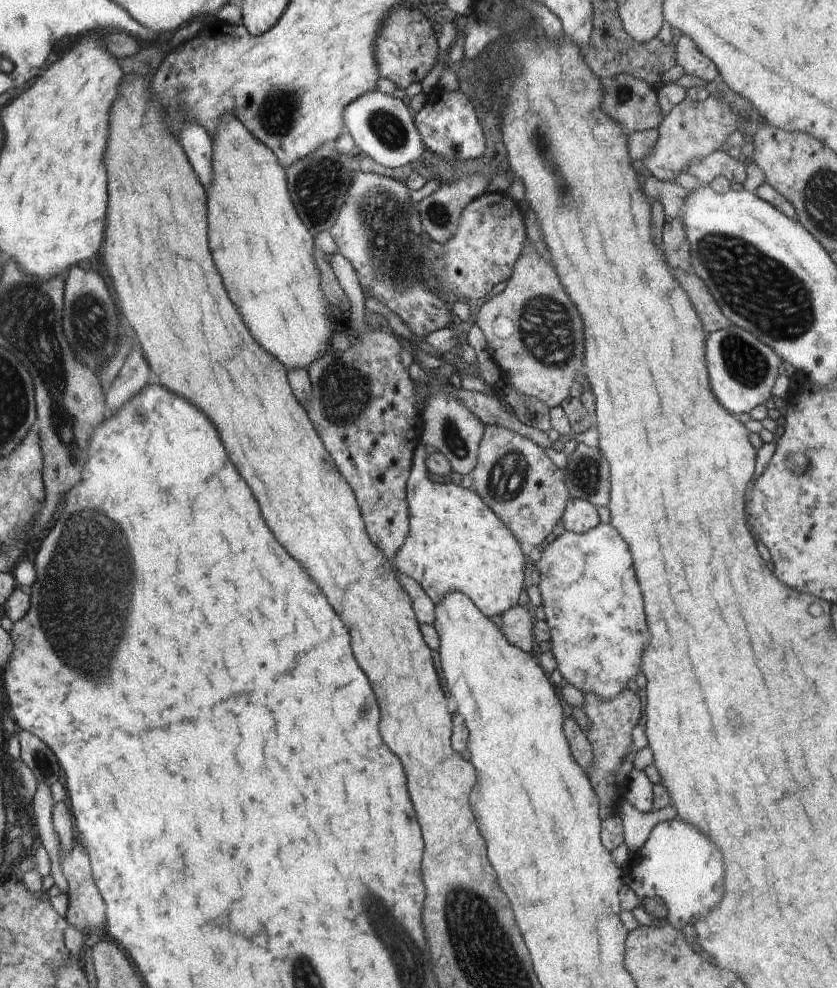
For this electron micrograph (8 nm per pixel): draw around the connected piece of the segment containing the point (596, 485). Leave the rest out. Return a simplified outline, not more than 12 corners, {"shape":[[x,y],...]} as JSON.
{"shape":[[578,443],[562,472],[570,498],[610,502],[600,450]]}

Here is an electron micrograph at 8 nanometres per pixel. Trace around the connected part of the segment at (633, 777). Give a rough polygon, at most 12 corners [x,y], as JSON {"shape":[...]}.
{"shape":[[632,769],[624,781],[626,802],[641,813],[653,810],[653,784]]}

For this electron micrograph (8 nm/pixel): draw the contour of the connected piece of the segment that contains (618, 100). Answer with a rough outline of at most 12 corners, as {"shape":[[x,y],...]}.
{"shape":[[632,75],[601,79],[604,112],[626,132],[663,121],[658,89]]}

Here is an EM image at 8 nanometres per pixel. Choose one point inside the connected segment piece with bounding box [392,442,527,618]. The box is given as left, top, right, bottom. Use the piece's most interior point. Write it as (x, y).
(455, 542)

